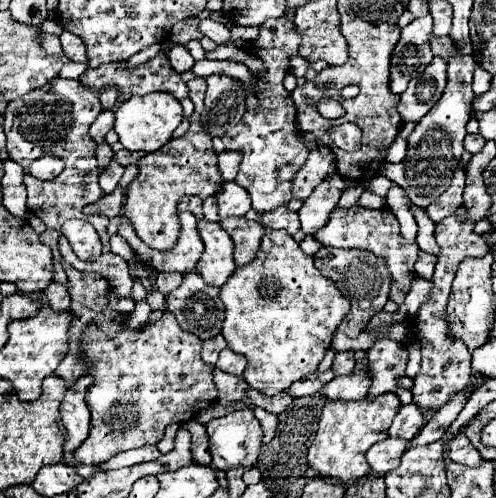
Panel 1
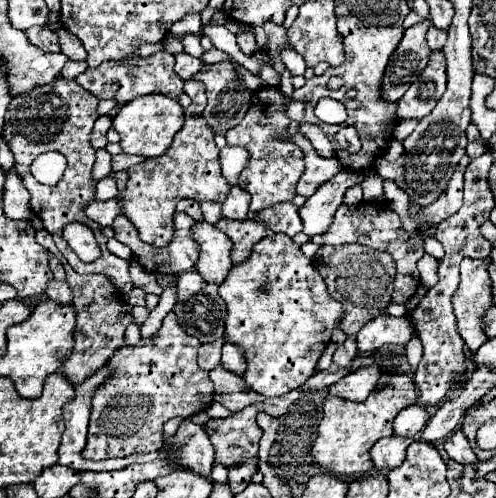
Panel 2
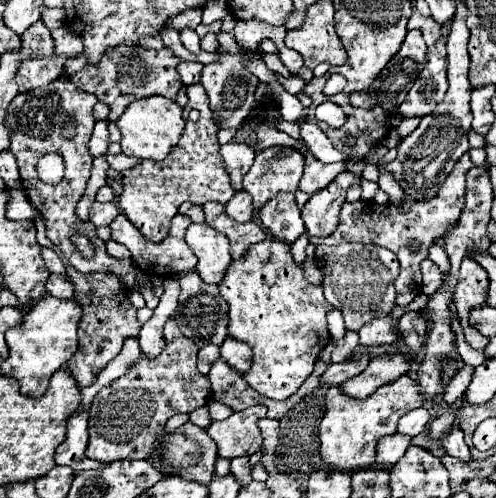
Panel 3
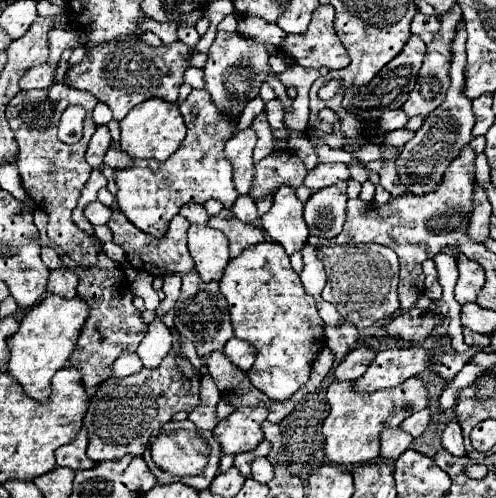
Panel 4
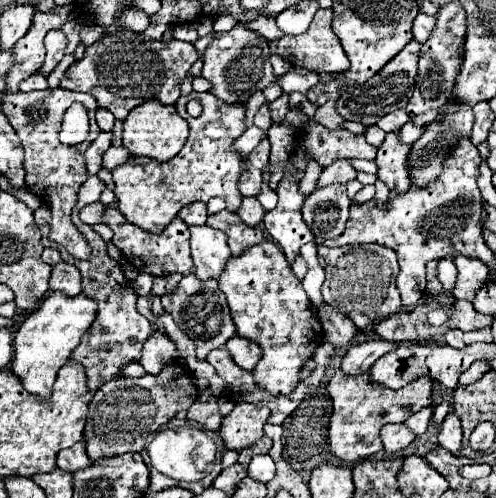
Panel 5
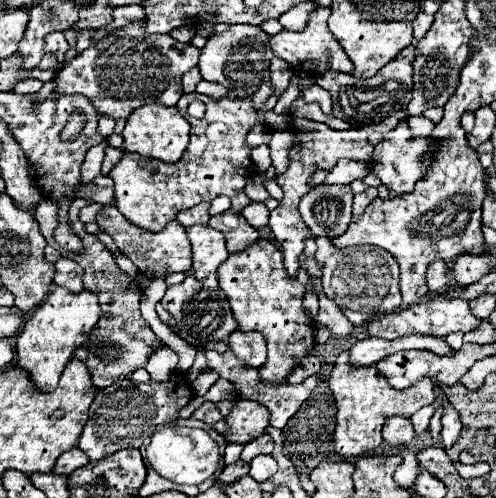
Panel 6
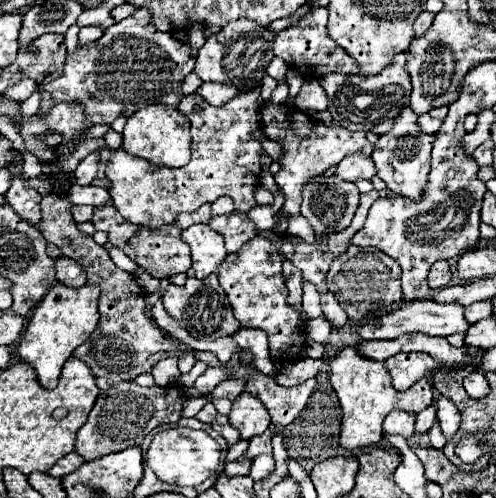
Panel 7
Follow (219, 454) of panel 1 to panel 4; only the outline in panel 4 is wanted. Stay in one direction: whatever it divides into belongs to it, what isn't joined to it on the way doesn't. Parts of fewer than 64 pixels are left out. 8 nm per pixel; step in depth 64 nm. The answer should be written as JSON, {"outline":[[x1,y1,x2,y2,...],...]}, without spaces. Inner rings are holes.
{"outline":[[238,408,228,418,220,420,212,430,214,438,222,446,222,454,242,454,256,448,264,436,260,424,266,420,268,408]]}

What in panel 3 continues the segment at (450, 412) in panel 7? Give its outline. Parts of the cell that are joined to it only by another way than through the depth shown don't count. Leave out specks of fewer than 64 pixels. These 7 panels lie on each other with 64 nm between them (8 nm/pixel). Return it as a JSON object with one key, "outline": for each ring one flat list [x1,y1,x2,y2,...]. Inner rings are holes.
{"outline":[[454,426,446,436,442,436,442,446,444,446,444,450,446,450,450,456,454,456,454,458,458,458,458,460,464,460,464,462,470,462,470,460,472,460,470,448,468,448,468,444,464,442,464,434,460,432,458,426]]}

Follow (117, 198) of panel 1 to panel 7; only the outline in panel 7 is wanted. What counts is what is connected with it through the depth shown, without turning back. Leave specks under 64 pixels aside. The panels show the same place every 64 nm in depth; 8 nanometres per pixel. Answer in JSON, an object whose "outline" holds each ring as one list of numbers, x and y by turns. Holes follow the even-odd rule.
{"outline":[[76,206,76,208,72,208,72,216,74,216,76,222,92,220,92,212,94,212,94,206]]}

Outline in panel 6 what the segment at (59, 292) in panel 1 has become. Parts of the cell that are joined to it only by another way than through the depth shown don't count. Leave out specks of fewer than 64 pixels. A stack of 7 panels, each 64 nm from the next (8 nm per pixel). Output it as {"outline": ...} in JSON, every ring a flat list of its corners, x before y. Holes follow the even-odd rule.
{"outline":[[60,258,54,266,56,266,56,274,54,274,54,284,56,286,62,286,62,288,66,288,66,290,70,290,74,294,84,290,84,286,82,286,84,270,74,260]]}

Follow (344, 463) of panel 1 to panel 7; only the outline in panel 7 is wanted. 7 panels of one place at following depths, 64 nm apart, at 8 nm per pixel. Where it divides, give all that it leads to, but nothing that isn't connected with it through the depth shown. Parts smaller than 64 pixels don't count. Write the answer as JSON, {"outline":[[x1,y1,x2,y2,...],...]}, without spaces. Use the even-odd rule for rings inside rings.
{"outline":[[344,348,332,362,330,384,338,394,342,406,342,430,340,430,340,448,354,452,376,446,382,440,382,422,386,414,392,410,406,410,406,412,420,412,433,404,434,397,431,384,427,378,422,378,409,388,409,392,398,392,392,382,390,374,382,362,364,360,356,348]]}

